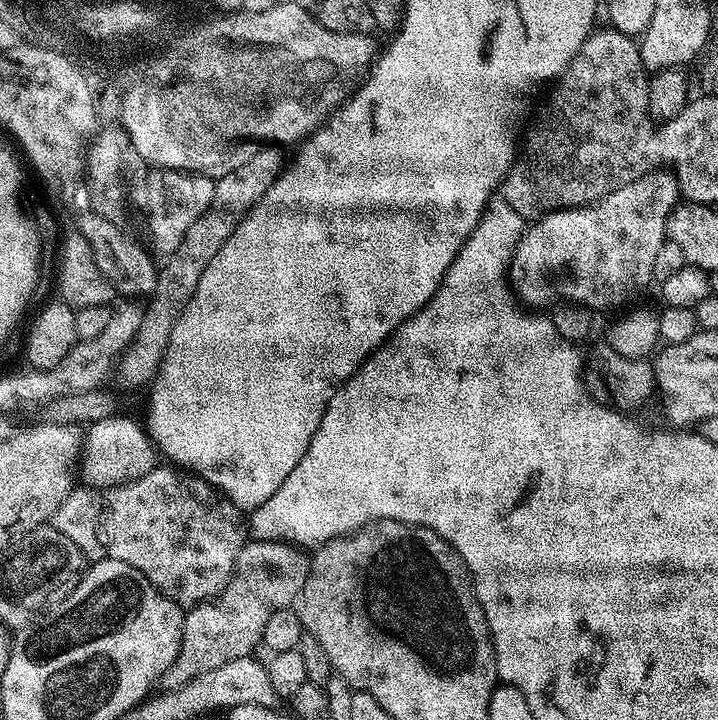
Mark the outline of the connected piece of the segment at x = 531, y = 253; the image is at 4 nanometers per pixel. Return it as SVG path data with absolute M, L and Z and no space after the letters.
M661 170L646 174L642 178L638 178L610 194L606 194L602 199L593 202L593 204L584 205L583 208L564 208L560 212L550 212L541 216L539 220L531 221L525 227L523 234L520 235L520 241L512 255L512 263L510 265L510 287L512 291L516 293L517 297L525 305L548 304L551 300L560 300L556 302L567 302L572 306L583 306L593 310L616 308L619 304L624 304L627 300L634 299L648 283L653 283L655 277L654 262L657 261L658 252L662 250L668 234L668 216L672 213L672 209L676 207L680 199L680 187L676 185L676 177L666 170Z

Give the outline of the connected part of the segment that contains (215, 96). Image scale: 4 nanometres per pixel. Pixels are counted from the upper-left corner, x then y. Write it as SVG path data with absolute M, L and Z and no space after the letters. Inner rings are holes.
M277 2L270 10L257 12L236 10L231 14L217 15L216 20L212 27L204 28L204 31L199 32L193 39L189 39L186 45L182 46L182 50L164 59L164 64L160 64L160 68L152 72L152 80L148 80L148 84L140 84L140 88L136 88L136 92L132 92L128 100L118 104L120 120L124 123L121 124L122 131L130 138L134 150L142 154L145 165L153 169L219 178L230 174L230 170L238 170L242 162L254 158L254 154L258 154L258 150L265 145L285 146L284 144L292 143L295 145L303 141L311 132L321 127L324 121L332 115L333 110L340 107L356 91L378 52L378 44L376 48L371 35L338 34L334 30L326 30L326 26L322 26L309 9L294 6L290 2Z

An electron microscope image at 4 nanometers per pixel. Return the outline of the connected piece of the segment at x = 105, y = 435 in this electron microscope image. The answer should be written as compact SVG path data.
M125 414L102 418L92 422L86 430L82 457L82 480L97 490L116 488L138 478L146 478L154 469L161 467L162 452L148 435L147 427Z

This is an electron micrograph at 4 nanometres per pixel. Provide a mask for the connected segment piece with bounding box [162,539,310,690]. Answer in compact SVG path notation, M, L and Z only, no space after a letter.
M249 539L244 543L234 562L232 576L223 590L214 599L196 604L185 611L180 649L162 678L163 687L168 690L182 688L194 678L198 678L200 674L218 670L218 666L226 666L226 662L234 662L234 658L252 656L255 648L261 647L269 618L277 610L293 607L301 599L310 567L309 559L304 556L303 551L289 548L289 545L281 544L279 541Z

